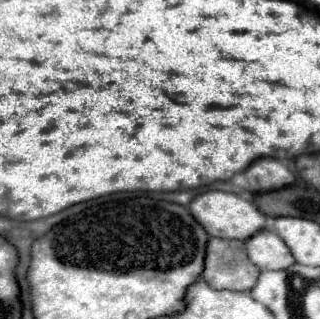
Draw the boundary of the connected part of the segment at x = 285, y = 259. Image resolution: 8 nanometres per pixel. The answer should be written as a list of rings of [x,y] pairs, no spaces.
[[[263,229],[261,233],[255,233],[245,241],[245,249],[249,259],[259,269],[287,269],[295,263],[293,255],[289,253],[289,247],[273,233],[273,229]]]

